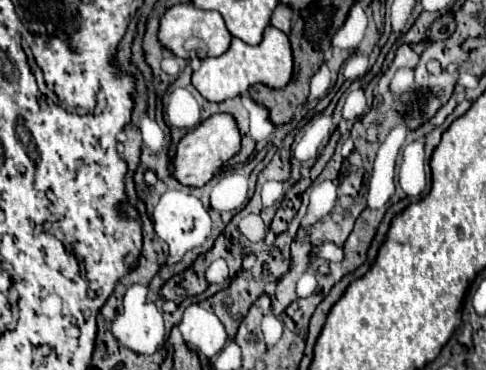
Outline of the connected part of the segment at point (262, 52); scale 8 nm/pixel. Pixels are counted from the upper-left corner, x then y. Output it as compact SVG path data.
M268 27L264 29L264 37L258 45L252 47L240 39L232 39L224 55L204 59L200 69L192 73L192 85L204 99L220 103L230 97L246 93L256 83L264 83L270 89L282 89L290 81L290 77L292 77L292 49L288 37L280 29Z

